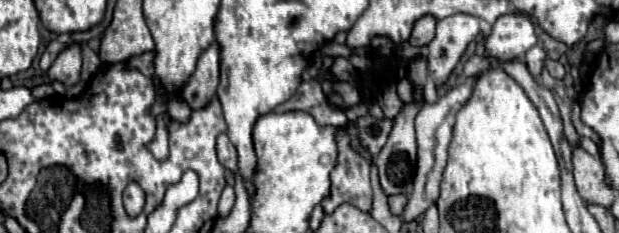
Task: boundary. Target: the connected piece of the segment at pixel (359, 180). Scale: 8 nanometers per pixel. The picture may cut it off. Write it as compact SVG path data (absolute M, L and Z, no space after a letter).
M339 131L339 161L337 169L331 177L331 195L329 201L323 201L321 207L329 215L339 205L351 203L361 211L371 211L371 165L365 157L361 157L349 143L347 131Z

